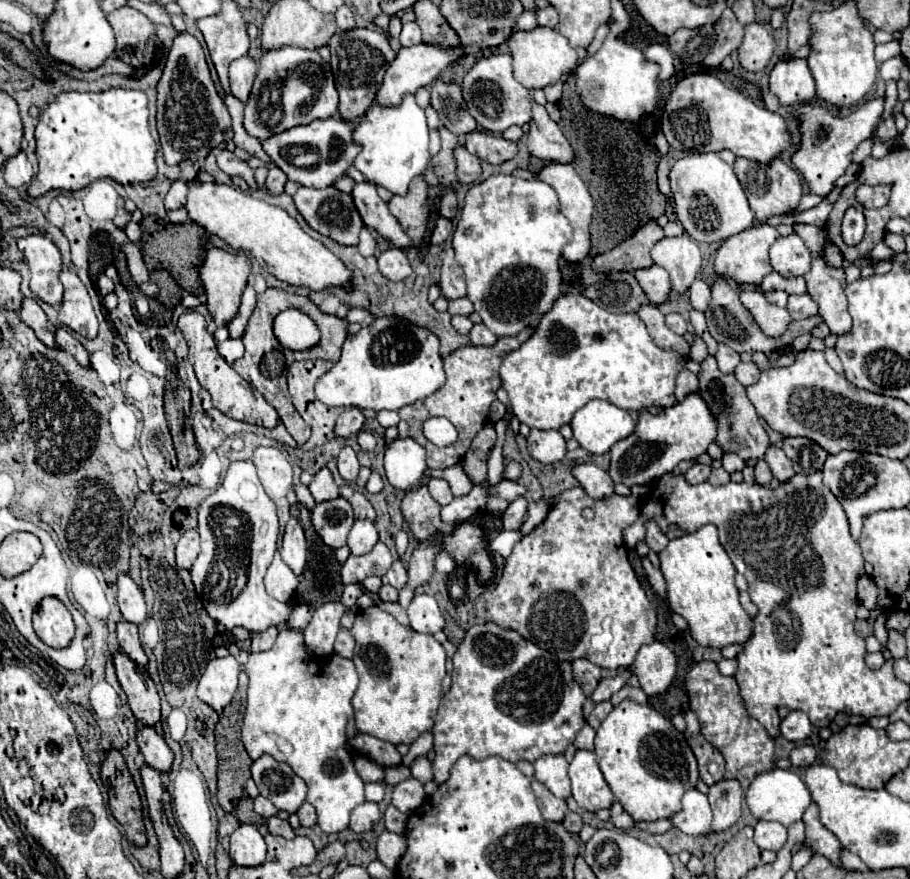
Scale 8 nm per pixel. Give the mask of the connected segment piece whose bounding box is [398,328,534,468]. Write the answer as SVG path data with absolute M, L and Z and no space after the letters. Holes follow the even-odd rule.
M526 328L516 336L498 338L498 342L494 346L462 346L462 348L458 348L448 358L444 358L446 384L436 394L398 410L398 414L400 414L398 436L400 438L414 438L418 444L422 444L426 448L428 468L450 468L462 460L462 456L470 448L472 438L486 424L490 404L496 400L496 390L500 388L498 366L500 366L502 358L506 354L510 354L512 350L520 348L532 336L532 332L534 332L532 328ZM432 416L444 416L454 424L454 428L458 430L458 440L454 444L450 444L446 448L438 448L430 440L424 438L422 424L424 424L424 420L428 420Z

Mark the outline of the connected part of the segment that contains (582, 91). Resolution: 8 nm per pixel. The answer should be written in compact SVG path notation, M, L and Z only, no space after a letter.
M608 36L602 48L576 68L576 88L580 100L592 112L612 116L620 122L640 122L656 108L658 72L660 66L646 60L646 56L636 46L616 36Z

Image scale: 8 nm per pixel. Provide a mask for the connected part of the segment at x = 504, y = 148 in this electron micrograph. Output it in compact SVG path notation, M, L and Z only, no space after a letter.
M474 130L466 136L464 146L468 152L476 154L480 160L486 160L490 164L502 164L506 160L512 160L518 154L516 142L510 142L502 136L496 136L492 132L480 132Z

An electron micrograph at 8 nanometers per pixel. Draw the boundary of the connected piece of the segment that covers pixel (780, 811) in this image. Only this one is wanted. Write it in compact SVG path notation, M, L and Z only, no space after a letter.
M774 768L770 772L758 774L746 790L746 804L750 812L758 820L774 820L780 822L782 826L790 826L792 822L800 820L804 810L810 806L810 802L812 802L810 792L806 784L800 780L800 776L796 776L792 770L782 770L782 768Z

